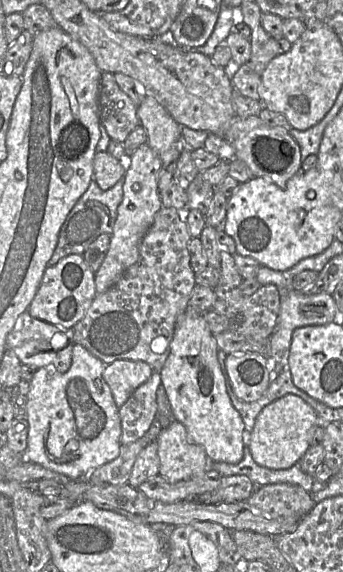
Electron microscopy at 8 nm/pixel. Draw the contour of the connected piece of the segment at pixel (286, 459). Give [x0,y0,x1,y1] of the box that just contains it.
[249,394,319,469]

